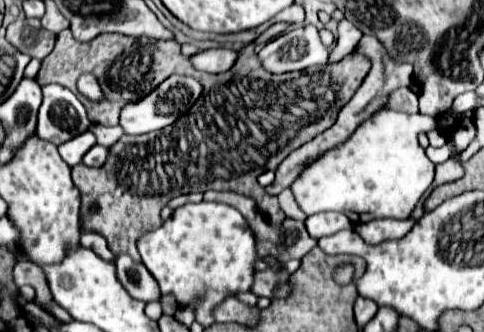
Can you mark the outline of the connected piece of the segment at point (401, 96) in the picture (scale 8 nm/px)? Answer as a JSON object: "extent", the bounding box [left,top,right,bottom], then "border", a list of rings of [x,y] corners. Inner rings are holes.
{"extent":[385,88,419,112],"border":[[[397,88],[397,90],[391,92],[385,108],[399,110],[399,112],[419,112],[417,94],[413,94],[409,88]]]}

